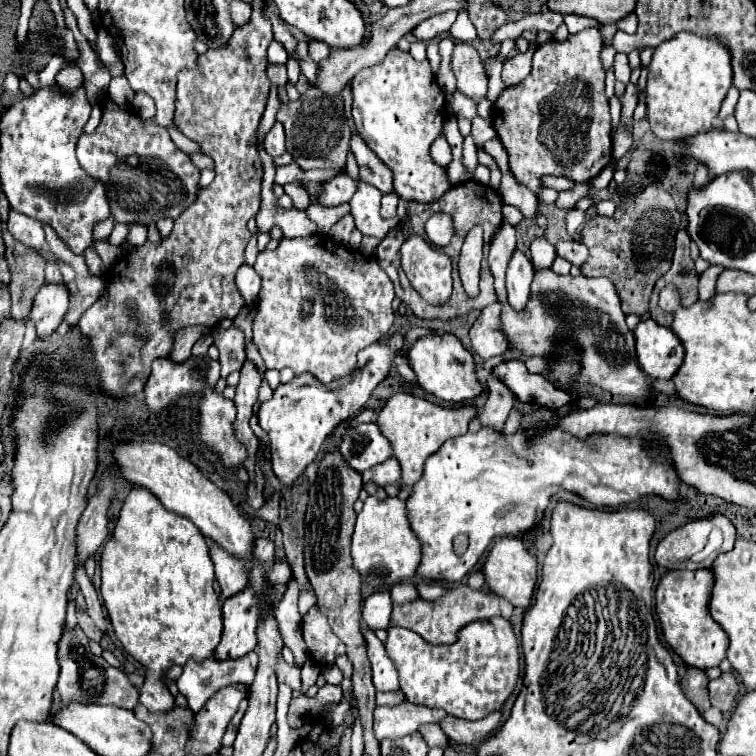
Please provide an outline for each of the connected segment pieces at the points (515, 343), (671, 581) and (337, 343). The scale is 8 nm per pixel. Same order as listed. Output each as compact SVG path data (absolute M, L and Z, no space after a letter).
M488 254L488 264L492 276L496 278L496 296L502 304L500 320L502 334L508 342L508 350L514 356L524 358L526 368L532 374L545 372L545 358L552 352L552 346L562 340L564 332L570 332L574 342L582 348L582 370L580 374L590 378L602 390L626 396L634 400L654 398L654 388L650 376L640 368L636 360L636 338L626 326L626 314L622 312L622 302L616 286L608 278L588 278L588 276L558 276L552 270L538 270L532 282L532 292L526 308L522 312L512 310L506 300L504 272L506 266L498 266L498 254Z
M710 514L704 518L690 520L684 526L672 530L656 548L656 564L670 570L656 588L656 614L662 626L662 634L670 644L670 648L686 664L702 670L718 666L726 658L726 650L728 650L728 634L720 628L720 624L716 624L716 620L712 620L708 612L710 594L714 588L714 572L710 572L712 568L706 568L706 566L710 566L716 552L700 562L692 560L692 556L704 548L710 530L716 526L722 528L722 534L724 534L724 544L718 552L720 554L730 552L736 542L736 528L724 514Z
M312 234L308 238L282 238L276 250L258 254L254 270L262 278L262 288L252 324L254 344L266 368L292 368L294 374L310 372L320 382L328 384L334 378L348 376L356 370L356 354L384 338L392 322L392 280L376 264L376 256L366 256L358 250L338 246L328 234Z

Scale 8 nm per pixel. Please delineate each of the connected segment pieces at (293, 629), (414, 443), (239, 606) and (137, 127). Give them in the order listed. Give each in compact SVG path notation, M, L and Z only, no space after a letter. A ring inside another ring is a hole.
M292 576L288 586L286 586L286 592L284 592L282 600L276 606L276 620L280 624L286 646L294 652L294 656L298 660L298 666L302 666L308 660L308 650L306 650L302 632L300 632L302 616L298 612L298 596L300 596L300 586L298 586L296 578Z
M408 392L394 394L378 416L378 426L384 436L392 442L394 458L402 466L402 484L412 486L422 476L422 466L430 454L434 454L446 440L454 436L462 436L468 432L470 420L476 416L474 406L458 406L458 408L444 408L424 398L418 398Z
M250 586L224 600L224 632L222 642L214 650L216 660L230 660L254 650L256 626L264 606L266 604L262 604L262 598Z
M110 98L104 100L102 122L98 124L96 132L82 134L82 138L78 140L76 154L80 166L106 186L106 196L116 222L148 226L162 218L176 220L184 212L184 208L188 208L196 200L200 172L192 164L190 156L184 154L172 142L166 128L160 128L150 120L142 122L130 110L114 106ZM120 134L150 134L150 136L142 136L138 138L138 142L134 142L128 136L128 142L124 142L124 136ZM116 144L120 144L120 154L124 156L118 156L114 152Z

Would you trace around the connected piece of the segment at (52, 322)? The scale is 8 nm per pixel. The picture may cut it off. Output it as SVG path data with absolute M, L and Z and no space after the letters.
M44 284L34 298L30 318L36 322L36 332L46 338L54 332L68 310L68 288L66 284Z

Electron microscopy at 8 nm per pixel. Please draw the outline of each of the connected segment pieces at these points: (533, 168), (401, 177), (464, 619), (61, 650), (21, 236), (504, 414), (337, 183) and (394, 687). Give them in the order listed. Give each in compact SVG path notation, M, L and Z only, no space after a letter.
M588 28L578 34L570 34L566 42L546 42L540 44L534 52L532 72L516 86L506 88L500 98L494 102L492 122L498 132L500 142L504 144L510 156L510 170L524 186L532 192L540 188L540 176L566 176L574 182L590 182L606 168L612 160L612 122L610 106L604 94L604 76L606 70L600 60L604 48L602 34L598 28Z
M392 48L388 56L372 68L360 70L352 80L352 120L366 146L392 170L394 192L406 202L432 202L438 200L448 188L448 176L442 166L430 158L430 144L442 134L446 120L446 98L434 80L428 62L416 62L408 52Z
M458 584L458 586L450 586L448 592L434 602L428 602L428 600L420 598L416 602L402 604L402 606L394 604L392 626L404 626L412 632L420 632L420 636L424 640L428 640L430 644L452 644L456 632L460 628L464 628L466 624L500 616L498 602L500 602L500 598L496 594L482 594L480 590L472 590L466 584L464 586Z
M80 628L76 630L64 630L62 640L58 642L58 662L60 662L60 680L58 680L58 692L62 698L62 704L82 702L82 704L114 704L120 708L136 708L140 704L140 692L138 686L128 678L128 674L122 668L112 668L106 664L102 656L90 654L88 640Z
M10 210L10 220L8 220L8 230L10 234L30 246L30 248L36 248L40 250L44 246L44 230L42 230L42 224L30 216L24 216L20 212L14 212Z
M492 374L486 380L486 388L488 388L488 402L482 410L482 414L478 416L480 426L502 430L508 420L508 414L512 410L514 394L508 388L504 388L504 384L500 380L496 380Z
M340 174L334 180L324 184L324 192L320 194L320 204L322 206L340 206L344 202L350 202L358 188L358 182L352 180L348 174Z
M362 626L362 636L366 638L366 644L368 644L368 656L372 662L376 690L378 692L400 692L398 672L384 650L384 642L380 642L374 630L368 626Z

